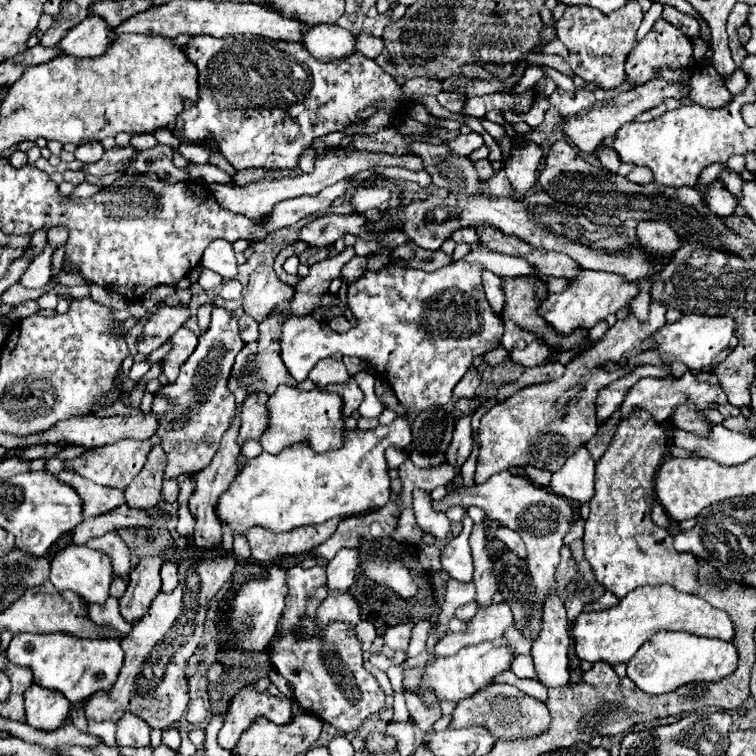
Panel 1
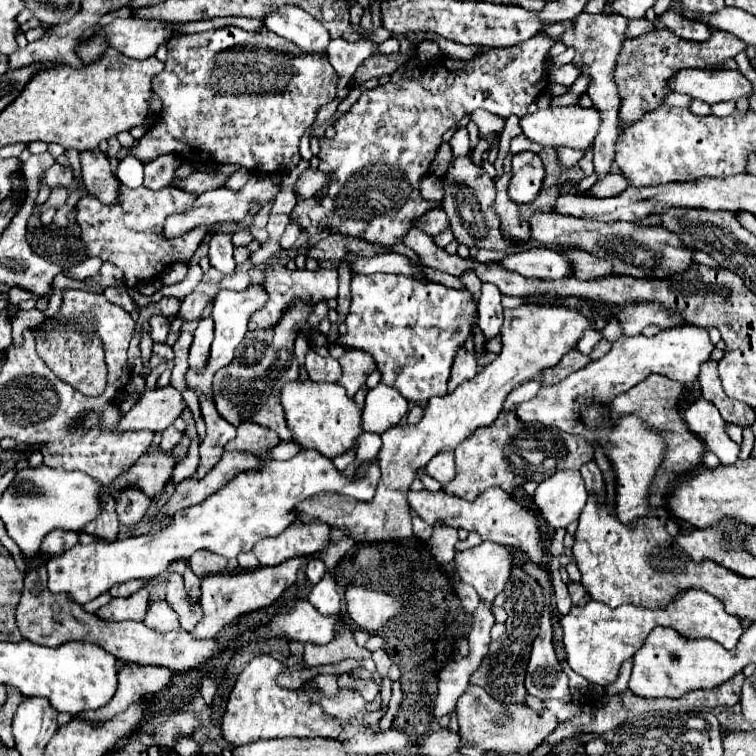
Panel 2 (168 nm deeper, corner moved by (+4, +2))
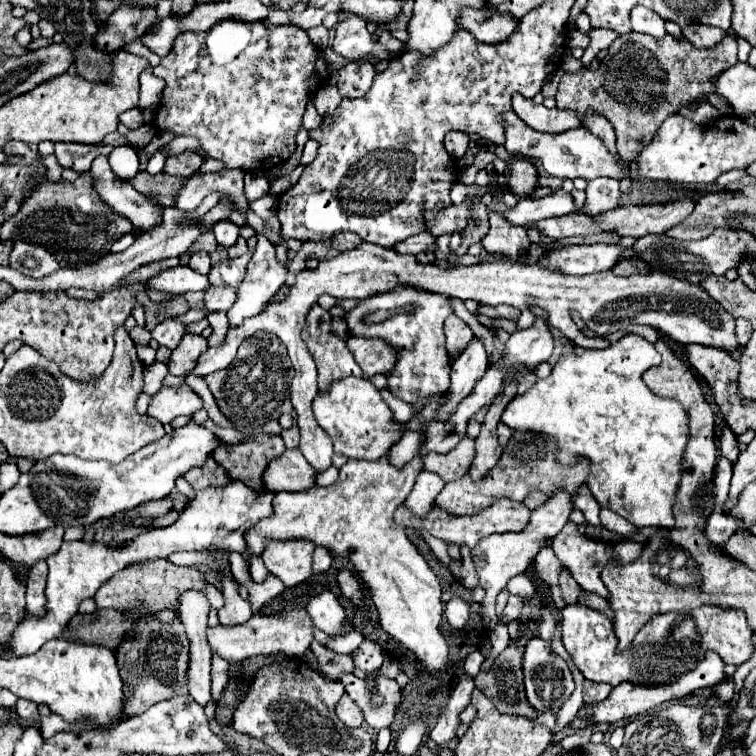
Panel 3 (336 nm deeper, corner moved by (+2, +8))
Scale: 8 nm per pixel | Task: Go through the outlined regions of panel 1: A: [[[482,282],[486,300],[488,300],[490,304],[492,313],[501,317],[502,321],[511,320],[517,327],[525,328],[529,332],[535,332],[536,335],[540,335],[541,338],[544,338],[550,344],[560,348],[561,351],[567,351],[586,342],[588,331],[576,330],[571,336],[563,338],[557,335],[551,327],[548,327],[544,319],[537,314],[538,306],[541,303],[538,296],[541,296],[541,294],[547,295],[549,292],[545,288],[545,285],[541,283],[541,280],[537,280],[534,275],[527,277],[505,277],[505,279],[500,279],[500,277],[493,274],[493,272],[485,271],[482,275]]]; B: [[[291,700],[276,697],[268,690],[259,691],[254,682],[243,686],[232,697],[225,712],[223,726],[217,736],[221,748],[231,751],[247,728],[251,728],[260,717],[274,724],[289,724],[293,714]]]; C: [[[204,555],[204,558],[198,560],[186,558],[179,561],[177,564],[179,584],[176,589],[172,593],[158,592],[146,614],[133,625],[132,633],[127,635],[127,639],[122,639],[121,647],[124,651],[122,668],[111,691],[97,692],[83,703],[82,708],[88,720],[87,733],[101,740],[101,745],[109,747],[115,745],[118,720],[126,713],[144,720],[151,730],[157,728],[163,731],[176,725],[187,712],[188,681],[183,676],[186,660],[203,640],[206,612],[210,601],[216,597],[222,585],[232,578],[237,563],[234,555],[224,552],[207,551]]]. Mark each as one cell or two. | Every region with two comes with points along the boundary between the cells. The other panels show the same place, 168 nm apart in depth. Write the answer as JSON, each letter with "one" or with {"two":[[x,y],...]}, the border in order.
{"A":{"two":[[503,279],[504,303],[501,316]]},"B":"one","C":"one"}

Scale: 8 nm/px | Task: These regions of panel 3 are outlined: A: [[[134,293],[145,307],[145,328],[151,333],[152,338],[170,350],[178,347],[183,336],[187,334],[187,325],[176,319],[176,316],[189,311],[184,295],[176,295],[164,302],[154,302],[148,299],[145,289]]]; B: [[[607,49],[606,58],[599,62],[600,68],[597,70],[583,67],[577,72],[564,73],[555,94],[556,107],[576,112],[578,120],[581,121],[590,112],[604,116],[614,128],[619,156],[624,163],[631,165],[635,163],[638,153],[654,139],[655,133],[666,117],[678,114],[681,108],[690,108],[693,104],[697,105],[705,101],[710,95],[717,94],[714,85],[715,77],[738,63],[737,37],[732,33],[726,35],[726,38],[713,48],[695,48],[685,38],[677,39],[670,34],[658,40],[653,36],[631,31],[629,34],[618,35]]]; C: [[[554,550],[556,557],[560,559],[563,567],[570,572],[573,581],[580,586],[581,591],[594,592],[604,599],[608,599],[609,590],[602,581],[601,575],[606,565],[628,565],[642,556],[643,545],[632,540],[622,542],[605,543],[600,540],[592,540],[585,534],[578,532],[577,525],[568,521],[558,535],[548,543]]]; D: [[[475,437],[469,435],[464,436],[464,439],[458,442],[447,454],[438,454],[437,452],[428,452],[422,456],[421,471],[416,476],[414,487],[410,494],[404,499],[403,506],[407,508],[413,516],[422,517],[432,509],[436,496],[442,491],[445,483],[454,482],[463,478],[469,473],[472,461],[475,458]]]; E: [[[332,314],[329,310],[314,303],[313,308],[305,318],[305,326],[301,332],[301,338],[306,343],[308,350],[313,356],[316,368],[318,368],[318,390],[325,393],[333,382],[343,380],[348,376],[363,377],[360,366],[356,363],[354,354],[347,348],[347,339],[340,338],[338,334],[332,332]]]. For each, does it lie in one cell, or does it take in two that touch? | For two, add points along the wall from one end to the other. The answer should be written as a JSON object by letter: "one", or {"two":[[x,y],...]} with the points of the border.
{"A":{"two":[[175,318],[165,319],[160,322],[151,333]]},"B":"one","C":"one","D":{"two":[[421,471],[426,470],[436,473],[444,483]]},"E":"one"}

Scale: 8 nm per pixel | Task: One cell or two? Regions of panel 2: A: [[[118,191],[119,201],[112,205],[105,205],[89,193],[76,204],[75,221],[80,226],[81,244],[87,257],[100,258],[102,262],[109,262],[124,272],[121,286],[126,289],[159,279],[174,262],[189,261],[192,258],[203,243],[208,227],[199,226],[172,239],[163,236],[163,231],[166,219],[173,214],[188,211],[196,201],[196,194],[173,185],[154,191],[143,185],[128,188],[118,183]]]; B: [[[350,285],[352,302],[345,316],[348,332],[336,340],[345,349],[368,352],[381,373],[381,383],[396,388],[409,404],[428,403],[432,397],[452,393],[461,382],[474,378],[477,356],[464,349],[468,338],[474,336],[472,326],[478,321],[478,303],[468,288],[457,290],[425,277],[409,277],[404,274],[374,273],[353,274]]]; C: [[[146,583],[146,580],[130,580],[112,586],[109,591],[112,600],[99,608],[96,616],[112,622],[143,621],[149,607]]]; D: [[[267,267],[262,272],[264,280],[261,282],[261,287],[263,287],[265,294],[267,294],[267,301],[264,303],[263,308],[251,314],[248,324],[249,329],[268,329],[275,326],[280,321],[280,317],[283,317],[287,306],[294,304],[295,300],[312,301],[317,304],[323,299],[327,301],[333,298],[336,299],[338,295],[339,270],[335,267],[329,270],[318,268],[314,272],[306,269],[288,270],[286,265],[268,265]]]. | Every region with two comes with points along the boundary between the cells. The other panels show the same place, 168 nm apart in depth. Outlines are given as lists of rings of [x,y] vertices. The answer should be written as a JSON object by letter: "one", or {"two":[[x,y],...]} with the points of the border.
{"A":"one","B":{"two":[[463,348],[455,354],[452,362],[447,383],[449,392]]},"C":{"two":[[144,587],[140,587],[127,596],[113,597]]},"D":"one"}

